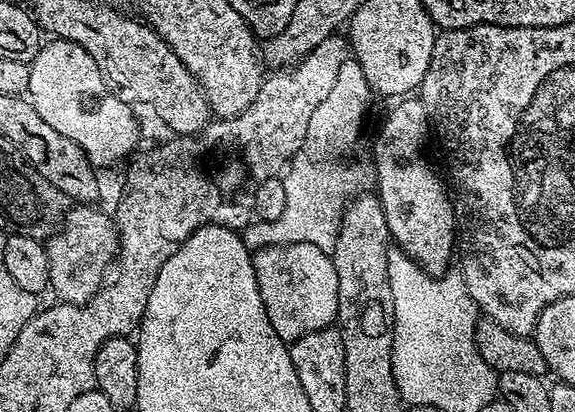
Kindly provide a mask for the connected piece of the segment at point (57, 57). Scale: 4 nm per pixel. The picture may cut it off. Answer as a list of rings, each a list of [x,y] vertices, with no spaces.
[[[51,39],[48,42],[48,45],[47,42],[40,44],[37,55],[29,63],[31,70],[27,93],[37,115],[41,115],[41,119],[45,119],[53,131],[69,135],[69,139],[82,147],[83,152],[98,167],[111,165],[122,157],[130,158],[136,152],[135,144],[139,141],[136,110],[114,95],[107,95],[100,105],[95,105],[92,109],[79,105],[79,89],[75,86],[75,56],[80,56],[81,50],[78,45],[62,39]]]

